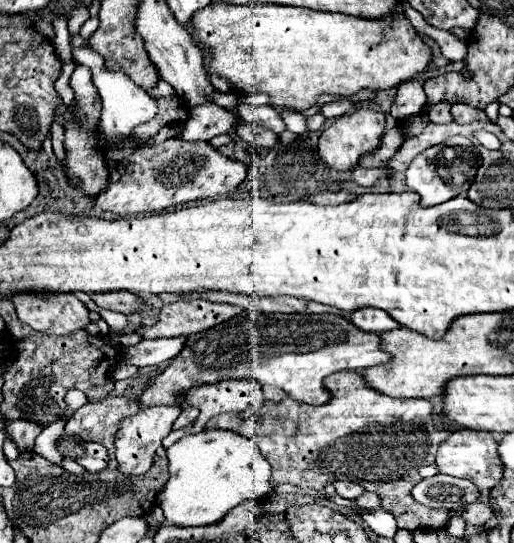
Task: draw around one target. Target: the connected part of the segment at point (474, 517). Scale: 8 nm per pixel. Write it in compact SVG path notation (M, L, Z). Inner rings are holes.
M473 502L473 504L469 504L469 506L463 508L461 516L463 516L463 520L465 520L467 524L471 524L471 526L483 526L483 524L493 516L493 512L491 512L491 508L489 508L487 504Z

